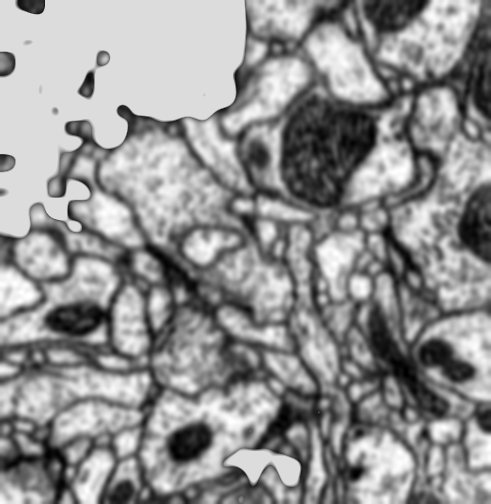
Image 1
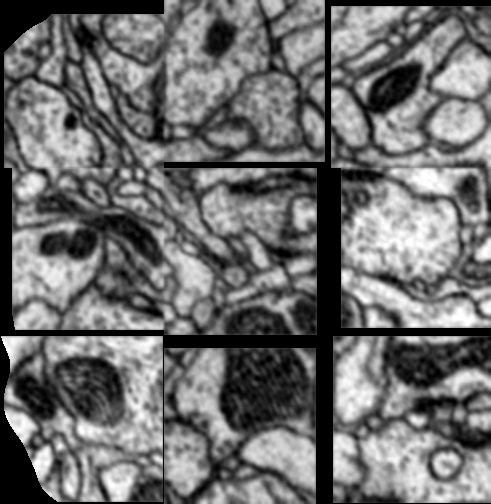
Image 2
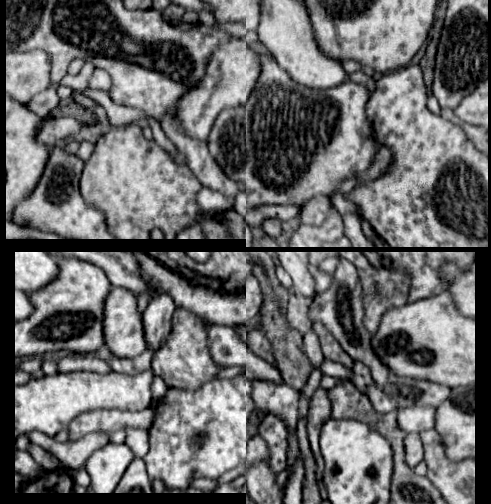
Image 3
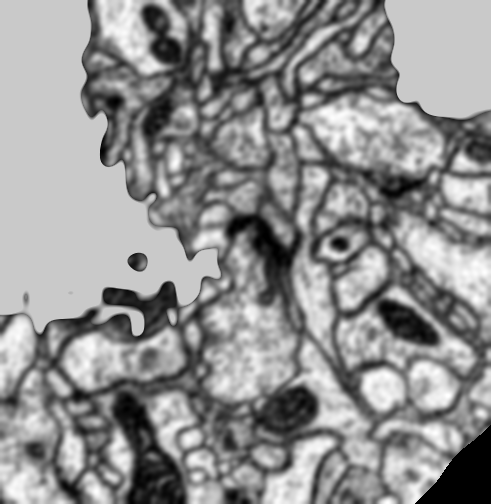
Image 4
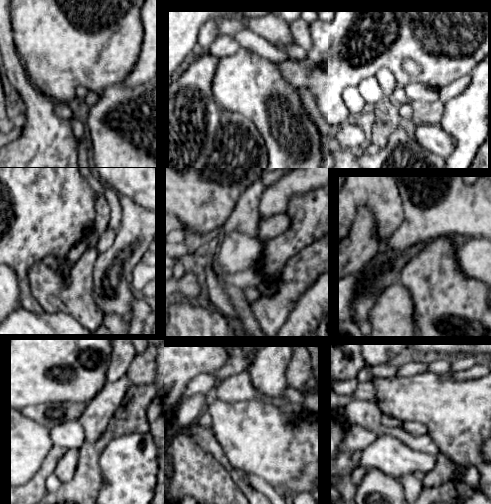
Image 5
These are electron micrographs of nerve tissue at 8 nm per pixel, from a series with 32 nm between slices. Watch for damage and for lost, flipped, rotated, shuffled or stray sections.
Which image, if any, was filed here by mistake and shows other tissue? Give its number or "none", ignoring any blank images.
none

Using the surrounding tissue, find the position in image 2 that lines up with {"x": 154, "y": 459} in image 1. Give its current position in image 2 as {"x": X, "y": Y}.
{"x": 240, "y": 4}

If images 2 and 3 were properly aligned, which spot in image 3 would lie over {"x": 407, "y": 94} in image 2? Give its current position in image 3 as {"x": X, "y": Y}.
{"x": 61, "y": 313}

